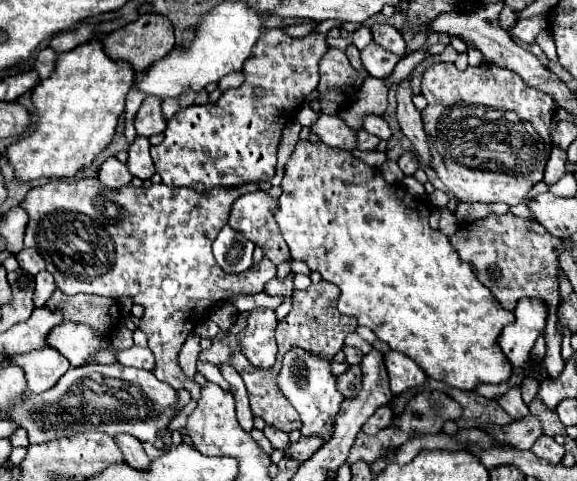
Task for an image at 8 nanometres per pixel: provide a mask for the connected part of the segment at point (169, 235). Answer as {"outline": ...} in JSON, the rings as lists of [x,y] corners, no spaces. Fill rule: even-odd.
{"outline":[[[97,178],[85,180],[53,180],[45,186],[31,188],[21,202],[21,208],[29,214],[29,224],[25,232],[25,248],[35,248],[47,264],[47,270],[53,274],[55,284],[65,294],[97,294],[107,298],[133,298],[133,302],[145,306],[145,314],[141,318],[139,330],[147,334],[149,350],[155,356],[153,374],[173,386],[175,390],[189,390],[193,400],[199,400],[201,386],[187,378],[177,362],[177,354],[187,340],[187,336],[195,330],[195,322],[199,314],[203,314],[209,304],[199,304],[201,300],[209,300],[211,304],[227,302],[237,294],[257,294],[263,292],[265,282],[269,282],[277,274],[277,266],[263,258],[257,266],[253,266],[245,274],[225,274],[221,266],[215,262],[211,244],[227,220],[233,202],[245,192],[257,190],[259,184],[249,182],[241,188],[225,188],[225,190],[209,190],[209,194],[197,194],[189,188],[169,188],[165,184],[153,184],[149,188],[135,188],[133,184],[123,186],[115,192],[105,188]],[[111,200],[119,206],[121,216],[111,220]]]}

